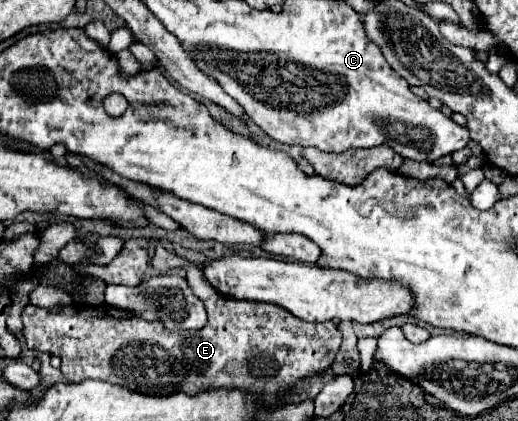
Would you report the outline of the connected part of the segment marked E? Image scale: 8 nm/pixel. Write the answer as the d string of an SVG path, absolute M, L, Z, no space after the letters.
M210 286L210 292L212 292L212 298L202 298L206 300L208 304L208 322L202 330L190 330L190 332L170 332L164 328L164 324L160 320L154 320L154 322L148 322L144 320L140 314L134 314L134 312L124 312L120 308L112 308L112 306L62 306L62 310L58 312L52 312L50 308L38 308L38 306L24 306L22 310L22 334L26 338L26 344L28 348L32 350L32 344L36 344L36 350L40 352L50 352L50 354L56 354L60 356L62 360L62 374L70 380L70 382L82 382L82 380L88 380L88 378L96 378L96 380L108 380L112 384L118 384L118 386L128 386L130 390L134 392L142 392L142 394L174 394L174 392L186 392L186 394L198 394L198 392L206 392L206 390L214 390L214 388L220 388L220 386L238 386L238 388L250 388L250 390L264 390L266 398L272 398L276 392L278 392L278 384L288 384L292 386L294 382L298 380L304 380L304 378L310 378L314 376L316 372L320 370L326 370L330 368L330 364L334 362L336 358L336 352L342 344L342 334L340 330L336 328L334 322L324 322L324 324L310 324L310 322L302 322L298 318L294 318L288 310L280 308L280 306L274 306L274 304L262 304L262 302L248 302L248 300L234 300L234 298L226 298L222 294L218 294L212 286Z

